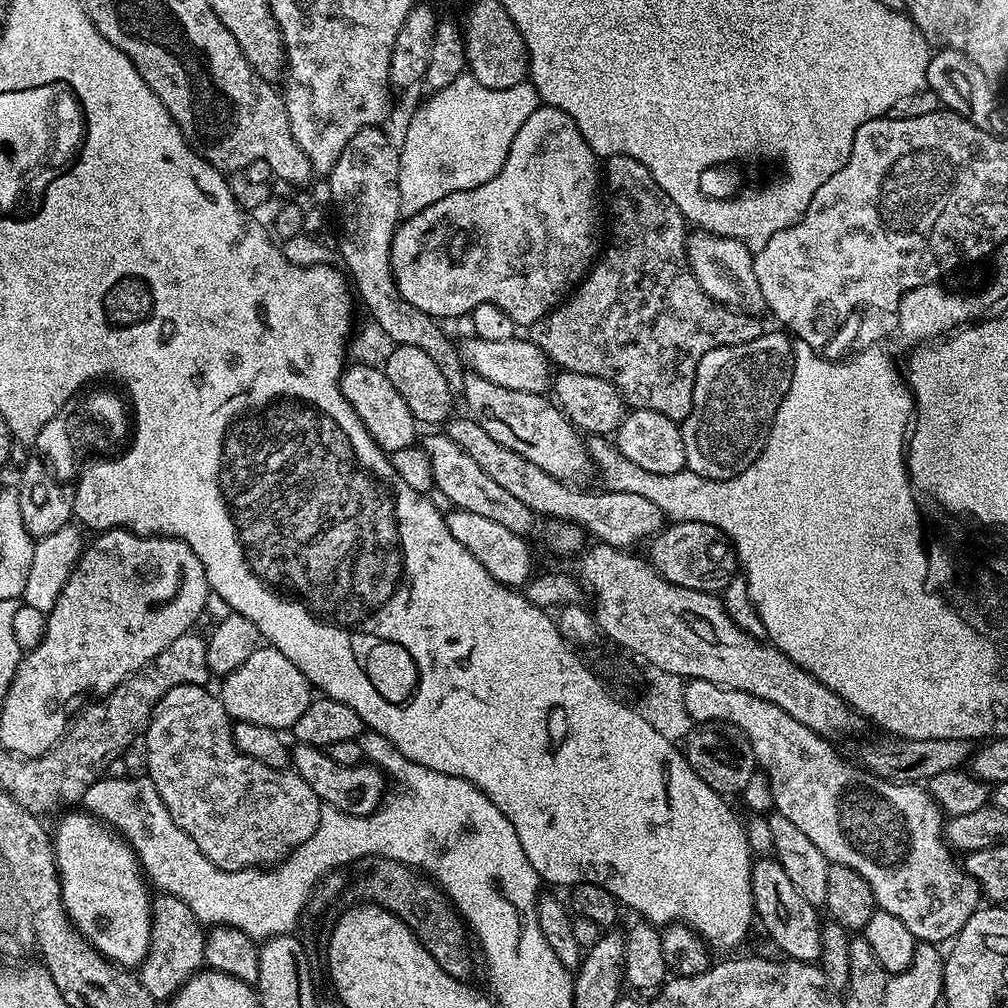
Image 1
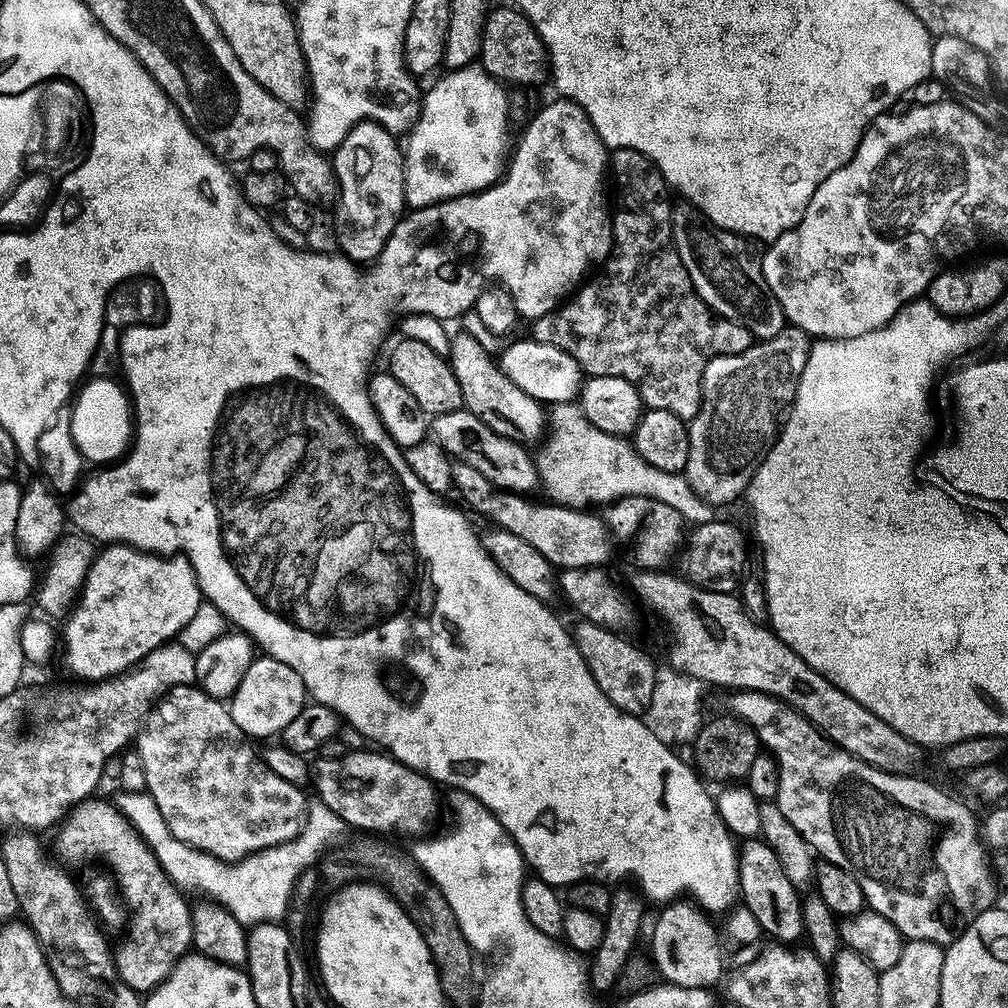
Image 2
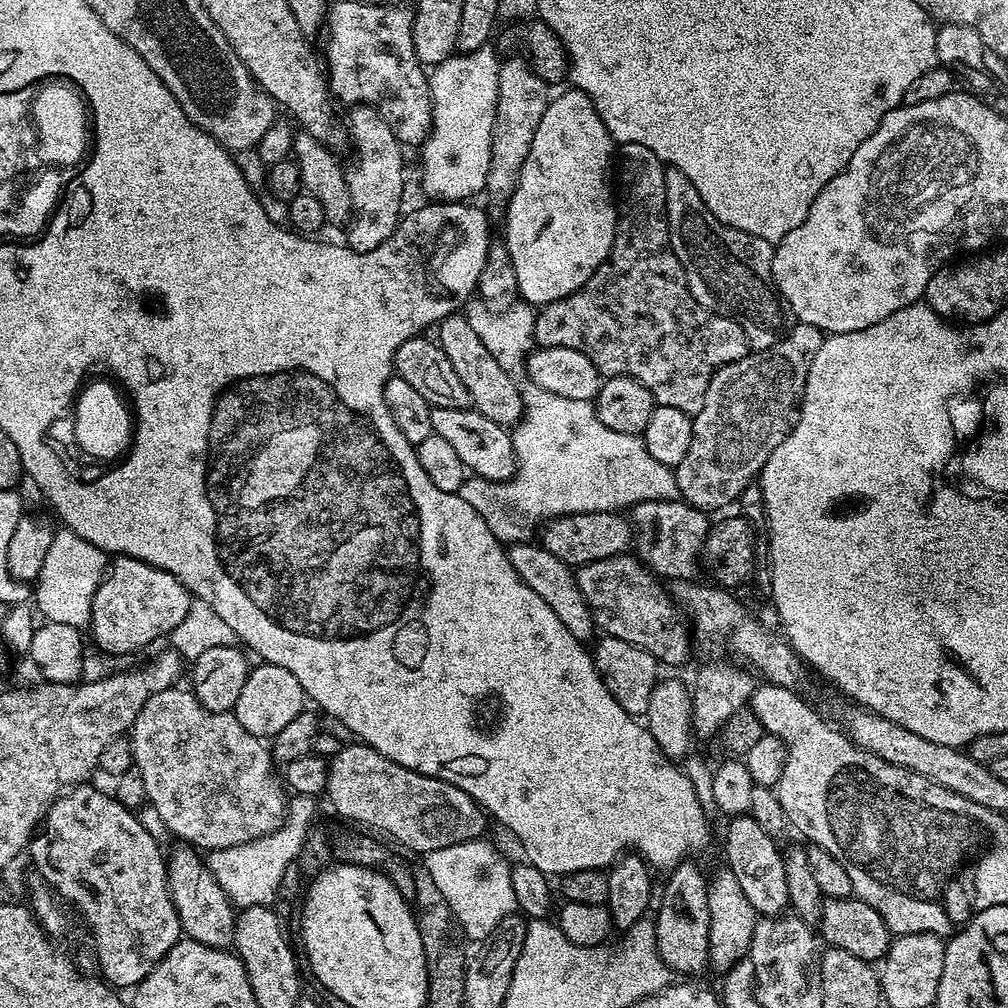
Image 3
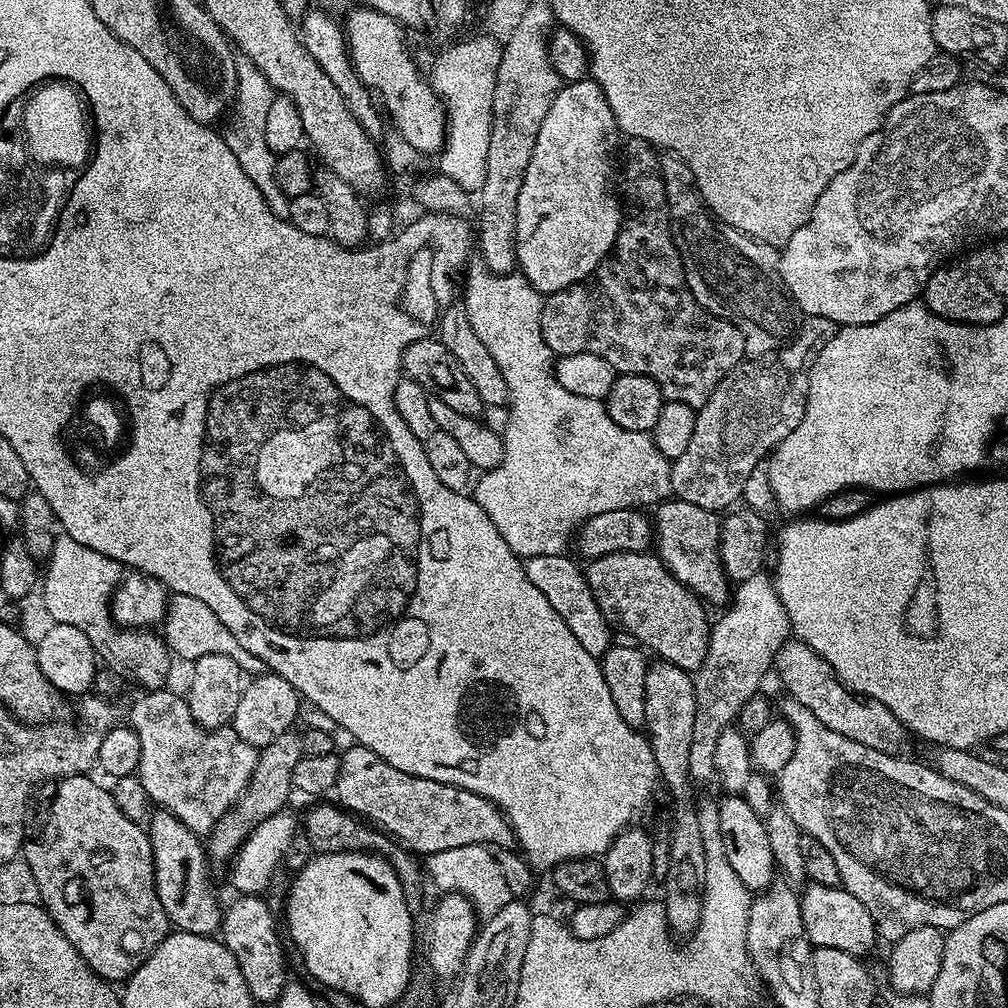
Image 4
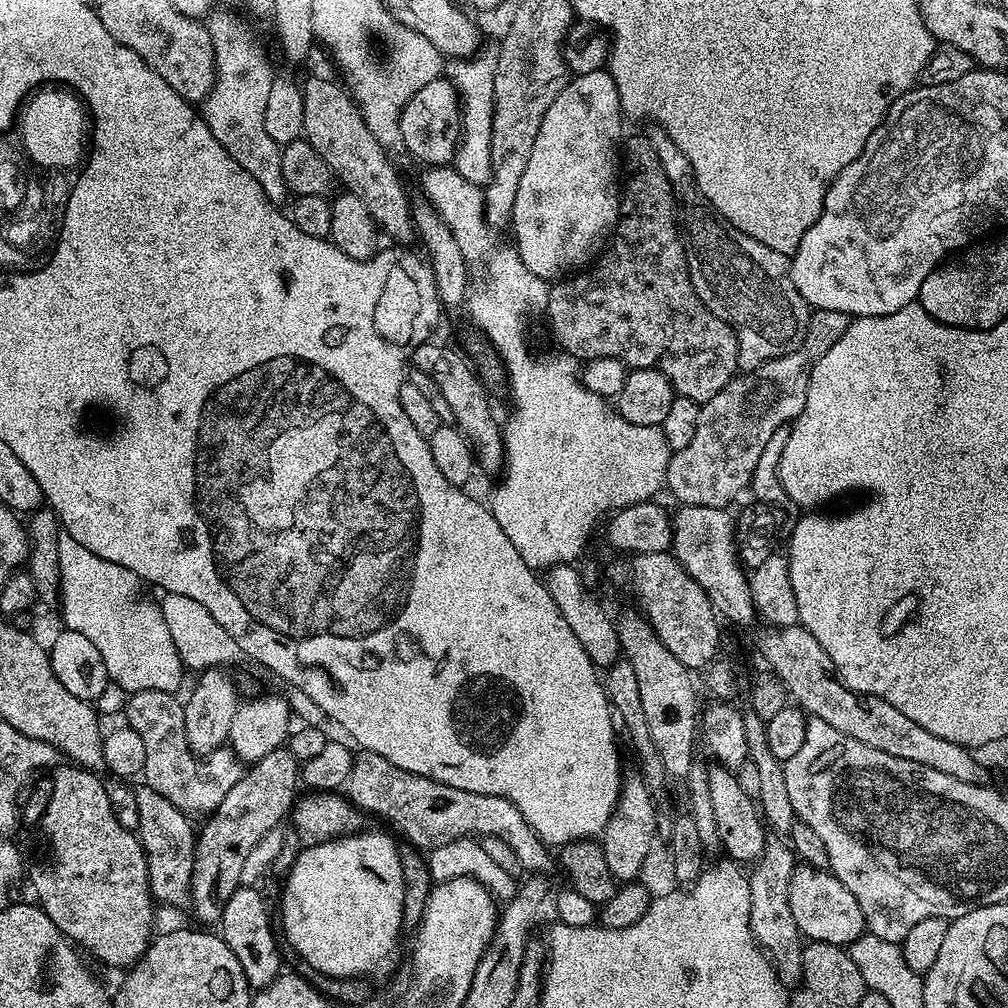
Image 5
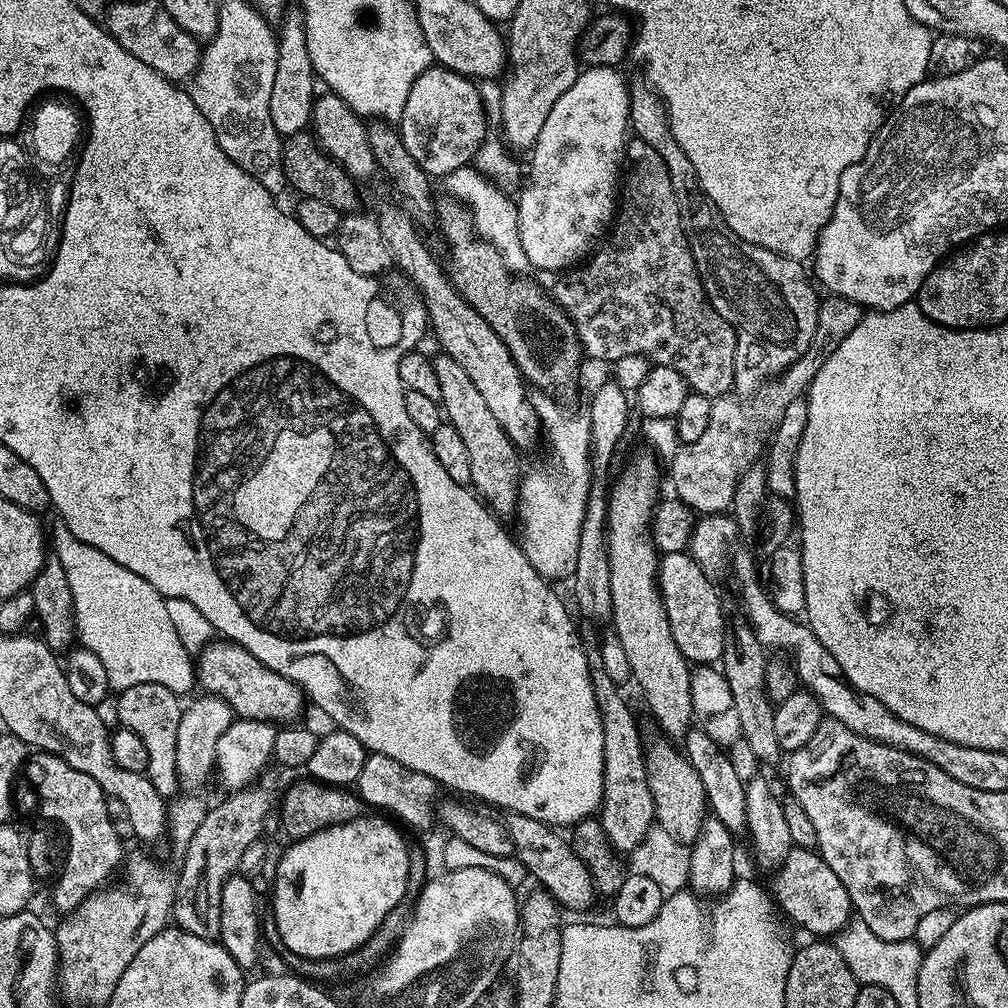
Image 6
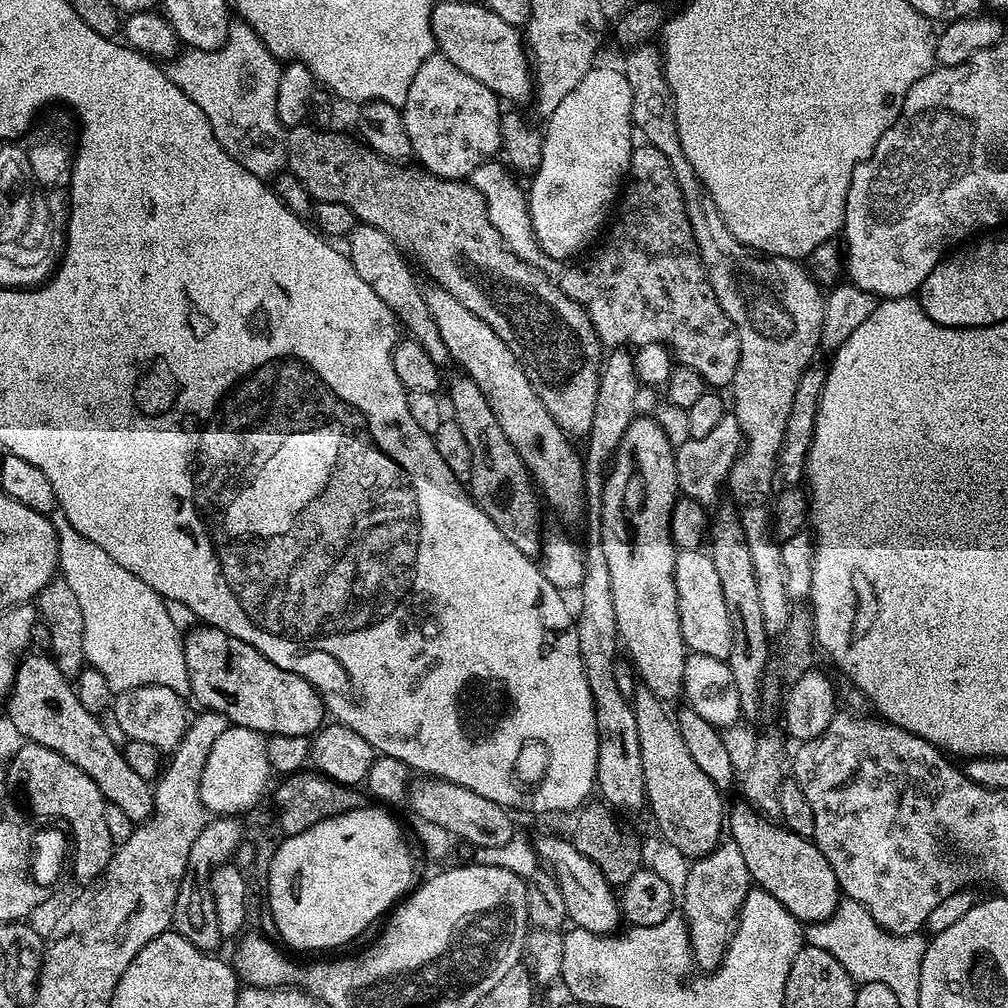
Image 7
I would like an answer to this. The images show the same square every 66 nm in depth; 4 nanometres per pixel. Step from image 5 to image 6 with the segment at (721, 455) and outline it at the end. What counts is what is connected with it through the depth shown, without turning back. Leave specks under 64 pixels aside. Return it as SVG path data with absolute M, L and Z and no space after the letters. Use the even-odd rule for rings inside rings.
M829 295L821 299L814 338L806 354L802 354L798 362L794 362L779 376L767 380L761 388L756 389L751 398L740 399L732 394L715 397L710 410L710 422L702 433L702 438L698 438L698 442L681 444L675 456L671 457L675 499L690 506L693 513L700 516L727 513L732 507L734 490L742 474L746 474L746 470L753 467L761 457L772 429L776 427L782 414L786 414L786 406L790 406L790 402L801 399L807 393L812 379L826 363L826 358L830 358L830 354L834 354L834 350L842 346L843 340L850 338L850 330L858 326L864 315L865 309L859 304L841 296Z

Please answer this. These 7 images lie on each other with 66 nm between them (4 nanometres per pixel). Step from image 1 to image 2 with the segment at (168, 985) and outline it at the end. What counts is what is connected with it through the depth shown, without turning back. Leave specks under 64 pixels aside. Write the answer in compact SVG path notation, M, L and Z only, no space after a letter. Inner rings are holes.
M89 798L75 805L55 829L55 832L57 831L55 855L65 865L76 864L79 860L101 860L102 863L112 867L110 872L114 877L114 883L123 899L125 909L130 913L126 920L128 940L122 941L120 948L118 944L114 952L116 975L121 983L130 986L135 992L147 994L154 991L172 973L176 963L188 955L192 948L192 908L190 903L188 904L189 897L164 873L150 846L146 846L138 830L134 830L132 823L117 810L115 803L108 801L107 804L104 800L96 799Z

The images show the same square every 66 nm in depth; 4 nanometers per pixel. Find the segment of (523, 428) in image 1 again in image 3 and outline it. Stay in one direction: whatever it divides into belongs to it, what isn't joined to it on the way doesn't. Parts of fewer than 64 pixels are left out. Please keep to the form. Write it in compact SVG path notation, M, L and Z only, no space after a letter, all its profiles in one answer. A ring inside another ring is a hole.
M453 314L441 320L435 329L434 336L438 341L441 350L450 358L450 366L454 366L454 371L462 381L462 386L472 399L471 407L475 411L486 414L494 422L505 426L515 426L520 423L520 418L524 414L524 398L521 389L516 388L513 373L502 370L498 362L494 359L494 354L486 350L486 345L478 334L474 334L474 329L470 326L467 315Z

